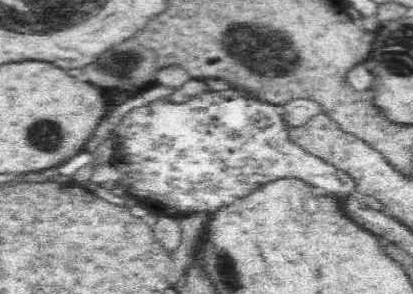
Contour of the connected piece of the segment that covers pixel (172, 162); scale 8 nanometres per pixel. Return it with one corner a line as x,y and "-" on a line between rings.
231,89
231,91
199,93
182,102
173,102
162,97
147,105
131,109
123,119
119,119
117,125
113,125
110,129
114,152
109,163
121,175
118,185
139,204
149,205
149,207
157,205
161,213
167,213
170,216
201,212
210,214
211,211
227,203
233,203
235,199
240,199
239,195
248,195
251,190
254,190
253,187
283,176
298,177
311,186
321,187
336,196
359,194
357,182
353,176
326,162
320,155
311,155
293,143
288,136
280,107
267,101
257,101
257,97
253,95
243,97
243,91

